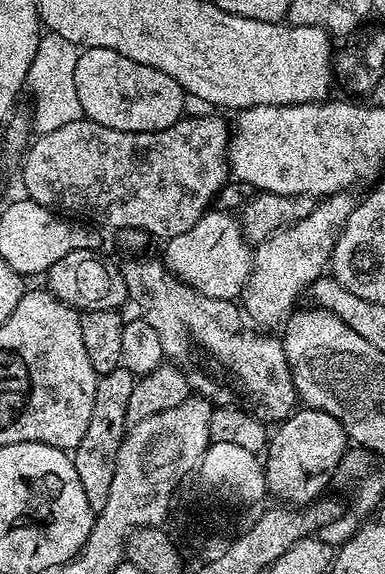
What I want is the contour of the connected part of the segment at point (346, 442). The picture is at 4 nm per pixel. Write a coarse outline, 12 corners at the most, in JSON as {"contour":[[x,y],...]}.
{"contour":[[301,406],[271,432],[267,494],[321,498],[349,450],[330,413]]}

